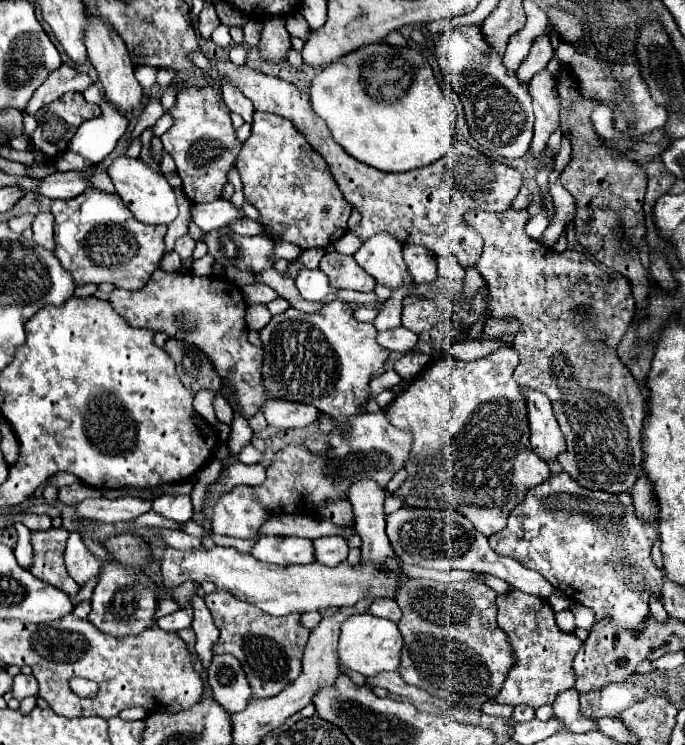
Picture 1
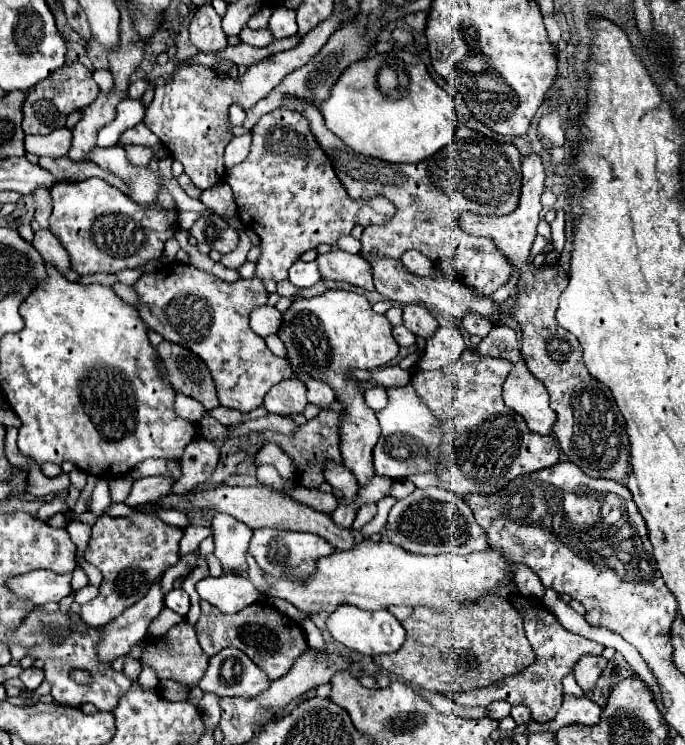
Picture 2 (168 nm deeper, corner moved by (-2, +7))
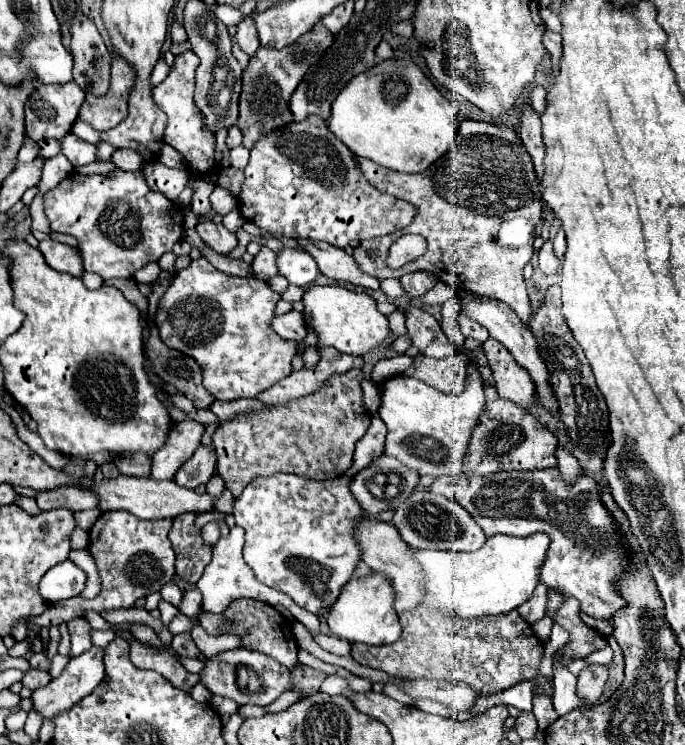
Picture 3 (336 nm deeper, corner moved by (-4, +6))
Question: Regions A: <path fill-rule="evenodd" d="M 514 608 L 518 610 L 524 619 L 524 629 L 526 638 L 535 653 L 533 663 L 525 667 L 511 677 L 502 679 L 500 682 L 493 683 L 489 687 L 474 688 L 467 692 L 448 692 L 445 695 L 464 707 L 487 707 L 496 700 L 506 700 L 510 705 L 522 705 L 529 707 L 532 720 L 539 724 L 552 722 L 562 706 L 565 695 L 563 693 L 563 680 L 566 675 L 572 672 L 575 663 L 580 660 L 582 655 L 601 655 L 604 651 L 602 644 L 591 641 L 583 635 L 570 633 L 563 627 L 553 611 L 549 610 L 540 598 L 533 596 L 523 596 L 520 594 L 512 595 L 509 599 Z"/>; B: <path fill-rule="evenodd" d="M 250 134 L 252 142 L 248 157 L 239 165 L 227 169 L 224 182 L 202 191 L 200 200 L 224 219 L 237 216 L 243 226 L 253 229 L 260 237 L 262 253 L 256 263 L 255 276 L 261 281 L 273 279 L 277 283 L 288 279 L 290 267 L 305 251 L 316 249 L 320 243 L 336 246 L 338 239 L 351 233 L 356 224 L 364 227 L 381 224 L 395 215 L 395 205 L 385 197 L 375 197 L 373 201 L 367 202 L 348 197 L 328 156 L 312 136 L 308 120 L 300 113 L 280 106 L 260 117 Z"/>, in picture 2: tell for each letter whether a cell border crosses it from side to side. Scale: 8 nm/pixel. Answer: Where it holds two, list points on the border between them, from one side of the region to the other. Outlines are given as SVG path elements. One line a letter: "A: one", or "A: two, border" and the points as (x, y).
A: one
B: two, border (224, 182), (233, 193), (233, 198), (237, 205), (237, 215)

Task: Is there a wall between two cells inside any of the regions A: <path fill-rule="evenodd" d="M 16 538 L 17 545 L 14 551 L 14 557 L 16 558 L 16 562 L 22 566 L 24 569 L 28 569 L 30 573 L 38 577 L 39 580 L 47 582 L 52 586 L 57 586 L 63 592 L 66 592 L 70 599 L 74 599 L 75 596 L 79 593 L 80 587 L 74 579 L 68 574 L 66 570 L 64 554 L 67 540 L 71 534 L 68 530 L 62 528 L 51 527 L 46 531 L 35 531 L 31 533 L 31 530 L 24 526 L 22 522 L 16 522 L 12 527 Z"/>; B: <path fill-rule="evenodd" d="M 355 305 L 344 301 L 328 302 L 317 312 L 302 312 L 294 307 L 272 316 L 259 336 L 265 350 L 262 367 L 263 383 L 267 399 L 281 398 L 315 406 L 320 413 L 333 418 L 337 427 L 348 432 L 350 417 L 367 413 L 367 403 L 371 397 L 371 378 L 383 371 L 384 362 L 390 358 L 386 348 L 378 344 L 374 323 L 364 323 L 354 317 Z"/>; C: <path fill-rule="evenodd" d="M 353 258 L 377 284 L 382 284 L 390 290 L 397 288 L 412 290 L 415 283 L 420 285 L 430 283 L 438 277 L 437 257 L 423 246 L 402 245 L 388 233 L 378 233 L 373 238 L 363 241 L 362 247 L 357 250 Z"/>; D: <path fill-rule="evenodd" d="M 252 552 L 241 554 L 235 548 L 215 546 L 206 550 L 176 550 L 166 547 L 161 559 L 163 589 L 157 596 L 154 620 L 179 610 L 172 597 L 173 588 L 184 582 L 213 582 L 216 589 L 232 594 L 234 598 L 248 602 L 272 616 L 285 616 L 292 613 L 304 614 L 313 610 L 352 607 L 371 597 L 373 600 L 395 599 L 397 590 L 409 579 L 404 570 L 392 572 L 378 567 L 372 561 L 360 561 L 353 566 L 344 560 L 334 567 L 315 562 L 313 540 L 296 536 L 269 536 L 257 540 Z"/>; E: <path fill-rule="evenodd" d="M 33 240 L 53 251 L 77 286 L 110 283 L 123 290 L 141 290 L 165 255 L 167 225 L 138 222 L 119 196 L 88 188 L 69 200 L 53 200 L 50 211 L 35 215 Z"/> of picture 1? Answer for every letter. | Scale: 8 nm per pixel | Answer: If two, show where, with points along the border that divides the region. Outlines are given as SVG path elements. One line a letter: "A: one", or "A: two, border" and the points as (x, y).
A: two, border (32, 533), (29, 543), (33, 556), (29, 569)
B: one
C: two, border (403, 245), (401, 249), (403, 262), (414, 283)
D: two, border (251, 553), (253, 557), (261, 561), (283, 566), (314, 562)
E: two, border (49, 212), (53, 216), (54, 250)

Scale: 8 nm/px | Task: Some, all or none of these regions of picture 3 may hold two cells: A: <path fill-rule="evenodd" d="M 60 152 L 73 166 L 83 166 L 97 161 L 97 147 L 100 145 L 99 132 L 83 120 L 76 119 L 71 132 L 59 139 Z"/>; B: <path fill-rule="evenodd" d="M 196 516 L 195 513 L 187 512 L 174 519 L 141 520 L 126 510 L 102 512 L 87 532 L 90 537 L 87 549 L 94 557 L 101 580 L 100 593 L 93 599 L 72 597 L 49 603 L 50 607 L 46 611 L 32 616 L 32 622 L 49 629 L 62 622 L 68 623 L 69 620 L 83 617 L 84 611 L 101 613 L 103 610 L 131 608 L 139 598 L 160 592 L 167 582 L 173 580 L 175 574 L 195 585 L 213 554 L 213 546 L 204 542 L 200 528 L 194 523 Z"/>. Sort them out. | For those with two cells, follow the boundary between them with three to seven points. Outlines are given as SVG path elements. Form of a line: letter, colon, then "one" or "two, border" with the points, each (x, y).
A: two, border (71, 132), (84, 139), (97, 146)
B: two, border (173, 519), (167, 537), (175, 554), (175, 573)

